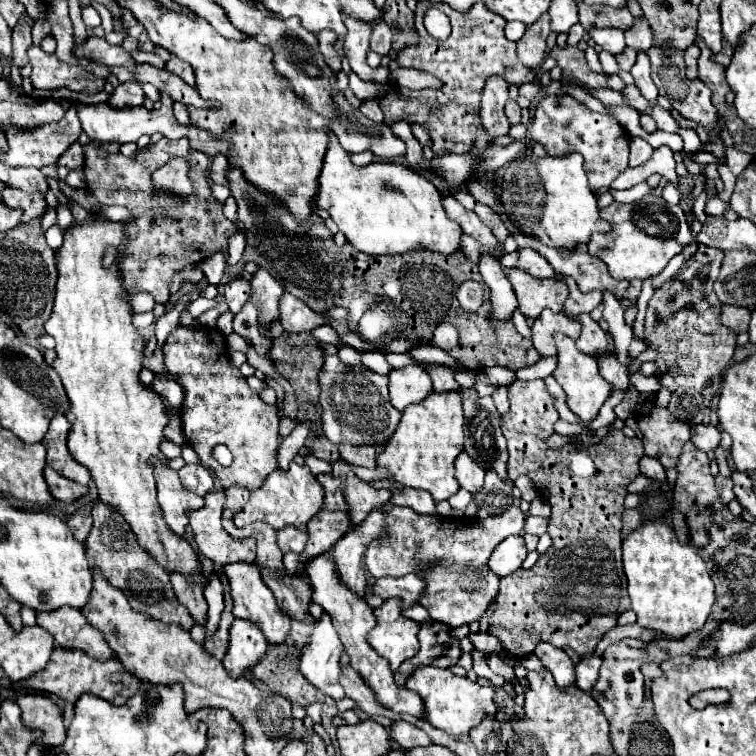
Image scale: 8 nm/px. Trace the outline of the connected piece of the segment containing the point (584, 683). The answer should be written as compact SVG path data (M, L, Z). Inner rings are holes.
M586 655L580 659L580 663L576 665L576 687L590 691L592 685L598 681L598 669L600 669L602 661L598 655Z

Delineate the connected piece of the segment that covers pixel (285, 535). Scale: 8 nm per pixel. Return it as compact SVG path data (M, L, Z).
M288 525L284 529L278 531L278 547L282 549L282 553L294 551L294 553L302 553L308 541L308 531L296 529L294 525Z

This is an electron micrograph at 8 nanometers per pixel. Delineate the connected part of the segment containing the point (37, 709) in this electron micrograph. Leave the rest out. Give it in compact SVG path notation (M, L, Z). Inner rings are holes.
M20 695L16 699L18 707L22 709L22 723L28 729L40 729L44 733L44 745L60 745L60 737L64 737L64 727L56 721L62 721L62 709L46 695ZM62 727L62 729L60 729ZM54 731L54 737L52 737Z

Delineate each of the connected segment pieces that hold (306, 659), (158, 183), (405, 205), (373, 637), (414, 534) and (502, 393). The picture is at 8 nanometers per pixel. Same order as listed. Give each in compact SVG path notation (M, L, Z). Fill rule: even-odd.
M328 615L316 623L314 633L310 635L310 643L304 647L302 659L300 659L300 673L306 677L308 683L312 683L316 689L320 689L324 695L332 699L342 699L344 689L340 685L340 653L344 647L340 645L340 639L336 637L336 631L332 629L332 623L328 621Z
M176 155L152 173L152 185L156 193L168 193L176 201L188 203L188 197L192 195L192 181L188 173L190 173L188 159Z
M328 133L328 149L314 203L330 213L348 243L362 253L400 255L414 249L452 253L460 249L460 227L446 217L442 195L426 177L400 163L374 161L364 167L354 165L334 133Z
M388 599L376 609L378 625L368 633L368 643L390 661L396 671L404 659L418 653L420 623L402 615L400 599Z
M514 503L506 513L496 515L496 517L486 517L486 519L476 519L476 517L440 517L440 515L420 515L414 513L408 507L394 506L392 509L392 517L388 517L388 533L386 537L380 537L380 541L376 541L376 545L368 547L368 557L364 559L366 569L370 571L372 577L402 577L408 573L416 573L418 577L424 577L426 583L426 591L424 597L420 597L420 605L428 609L430 617L434 621L440 621L448 627L460 627L460 625L468 625L472 621L478 621L480 615L486 611L486 605L490 603L490 599L494 599L498 595L498 577L494 573L488 573L488 569L484 569L484 561L488 561L490 551L504 541L510 535L518 535L524 527L524 513L520 509L518 503ZM438 559L438 567L434 567L428 573L420 573L420 569L424 567L424 563L428 561L436 561Z
M498 387L494 393L492 393L492 399L496 403L496 409L500 415L504 415L508 411L508 389L506 387Z

